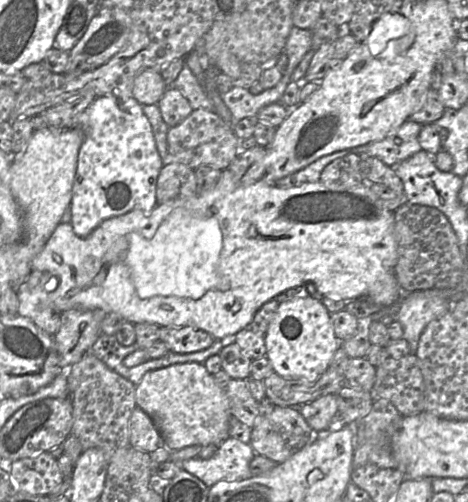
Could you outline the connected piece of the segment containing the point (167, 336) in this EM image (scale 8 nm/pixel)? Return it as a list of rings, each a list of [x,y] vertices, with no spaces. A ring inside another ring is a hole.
[[[161,327],[160,340],[170,352],[197,352],[210,347],[215,339],[208,332],[192,327]]]

